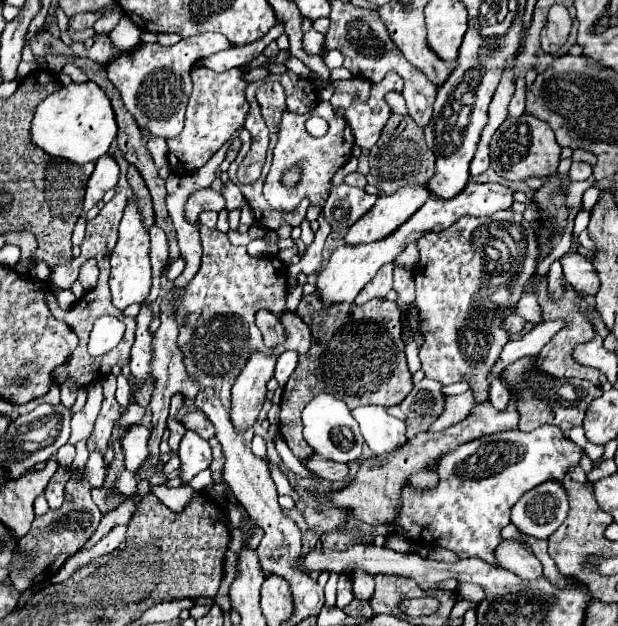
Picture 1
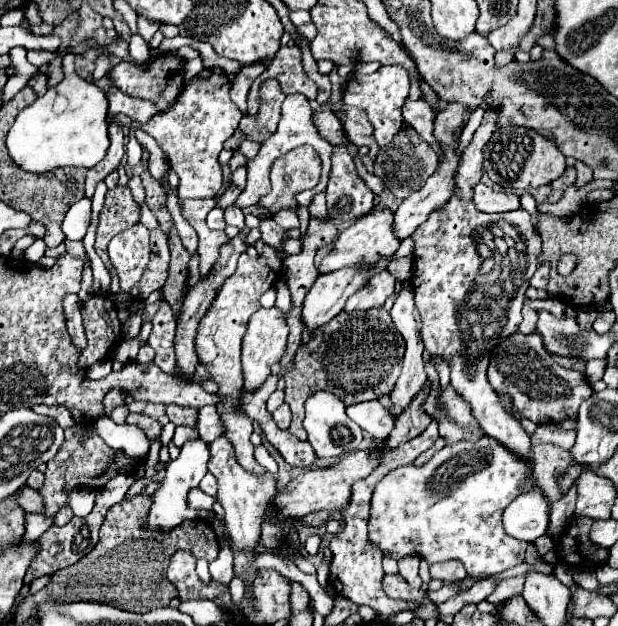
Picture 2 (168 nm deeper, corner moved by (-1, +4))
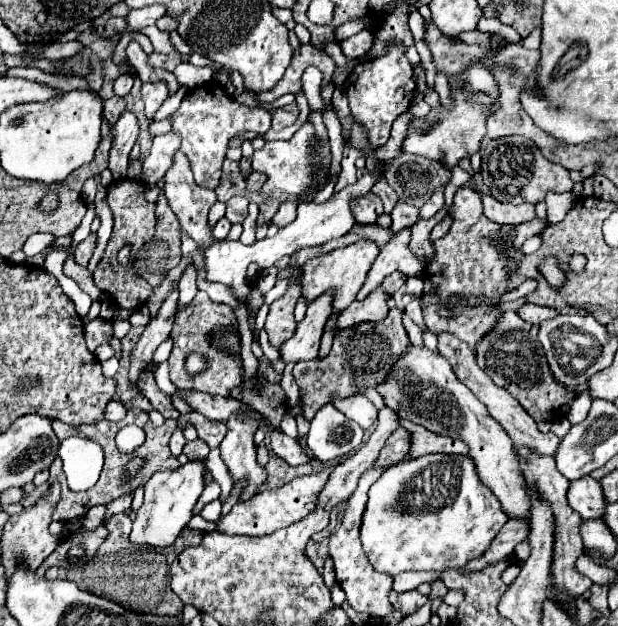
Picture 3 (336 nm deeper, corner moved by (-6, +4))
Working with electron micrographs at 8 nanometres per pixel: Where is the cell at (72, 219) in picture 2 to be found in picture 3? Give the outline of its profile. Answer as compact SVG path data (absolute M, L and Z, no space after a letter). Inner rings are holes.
M37 233L37 235L31 235L27 241L25 241L25 245L23 245L23 253L27 255L27 257L33 257L33 255L39 255L45 247L48 247L55 235L51 235L49 233Z

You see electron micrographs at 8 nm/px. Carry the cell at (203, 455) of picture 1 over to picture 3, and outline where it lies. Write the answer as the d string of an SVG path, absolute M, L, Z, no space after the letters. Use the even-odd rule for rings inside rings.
M187 461L175 471L155 473L145 483L145 501L133 521L133 531L129 533L129 541L151 547L173 545L177 535L187 527L187 523L193 517L193 507L203 491L203 473L205 473L203 461Z

